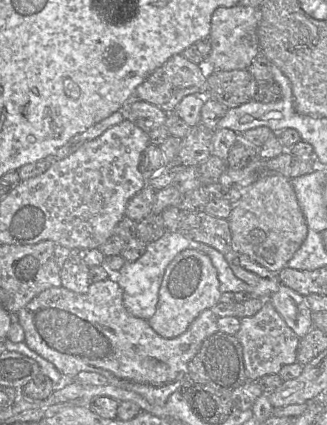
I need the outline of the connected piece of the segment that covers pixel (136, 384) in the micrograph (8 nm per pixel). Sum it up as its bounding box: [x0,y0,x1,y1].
[16,278,218,406]

